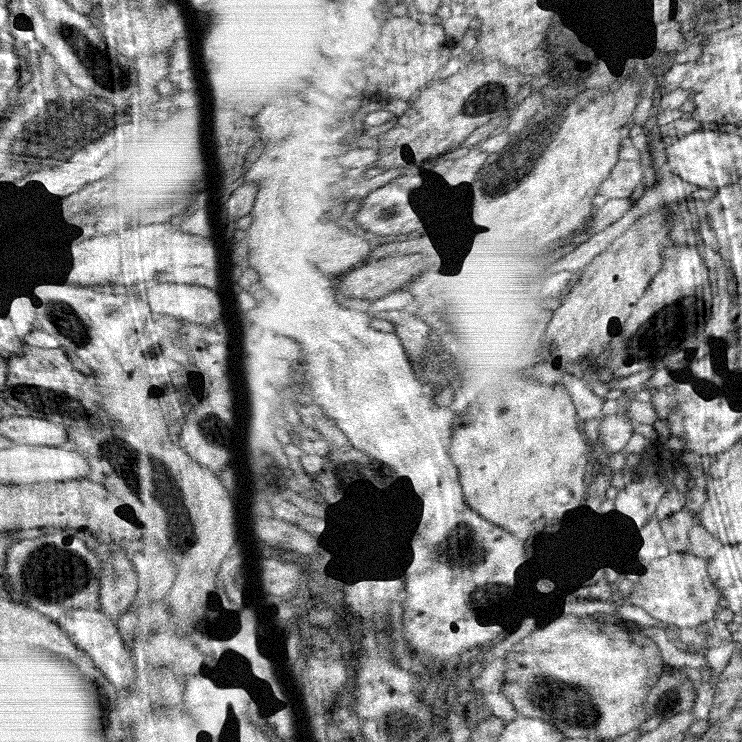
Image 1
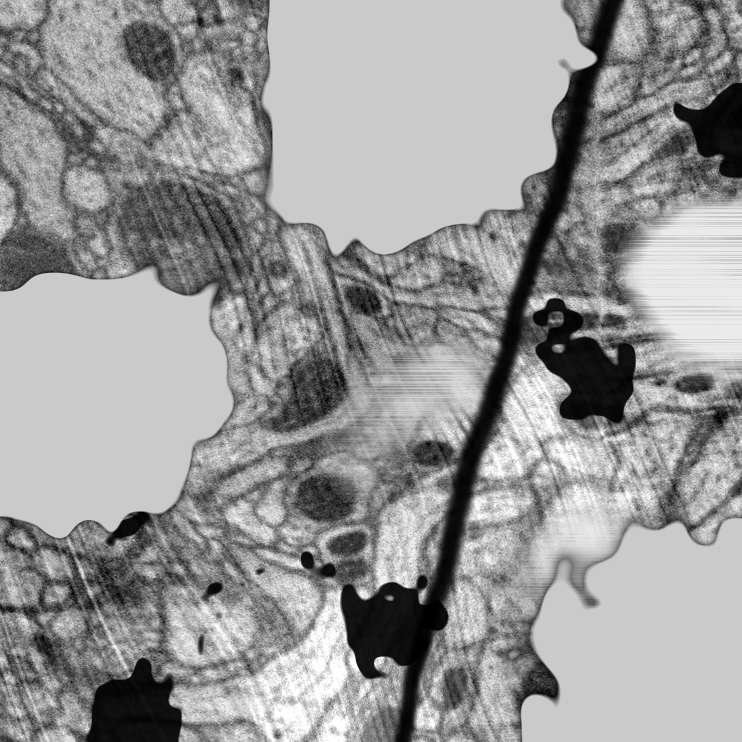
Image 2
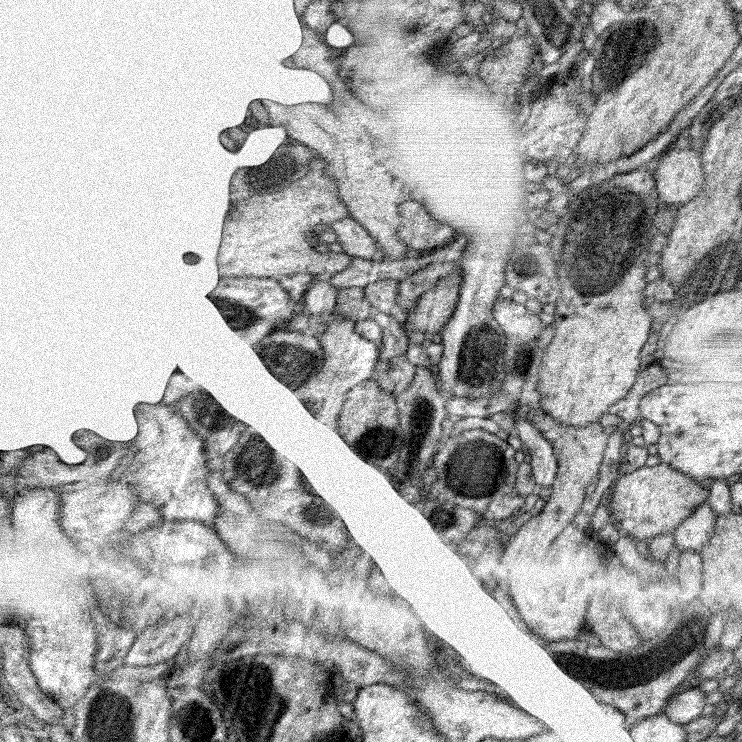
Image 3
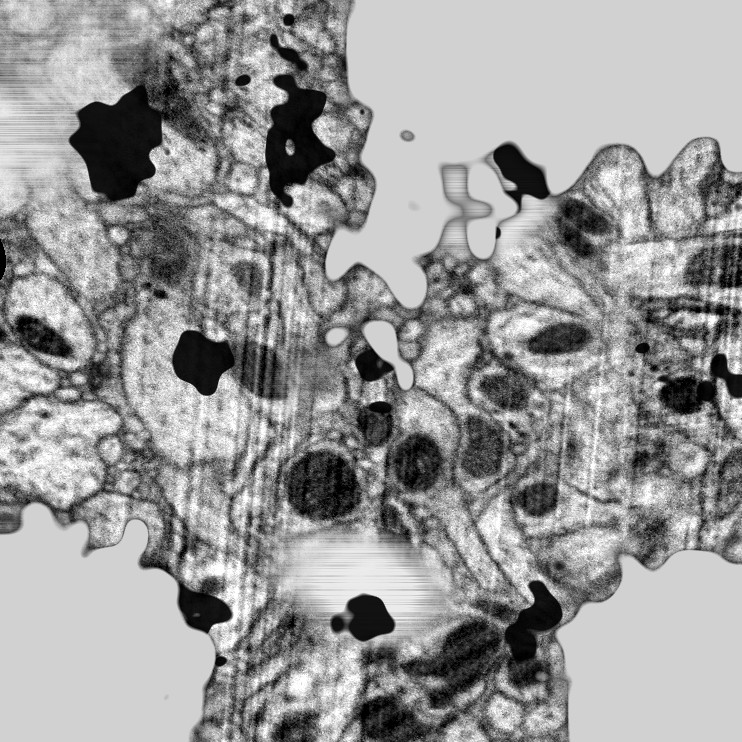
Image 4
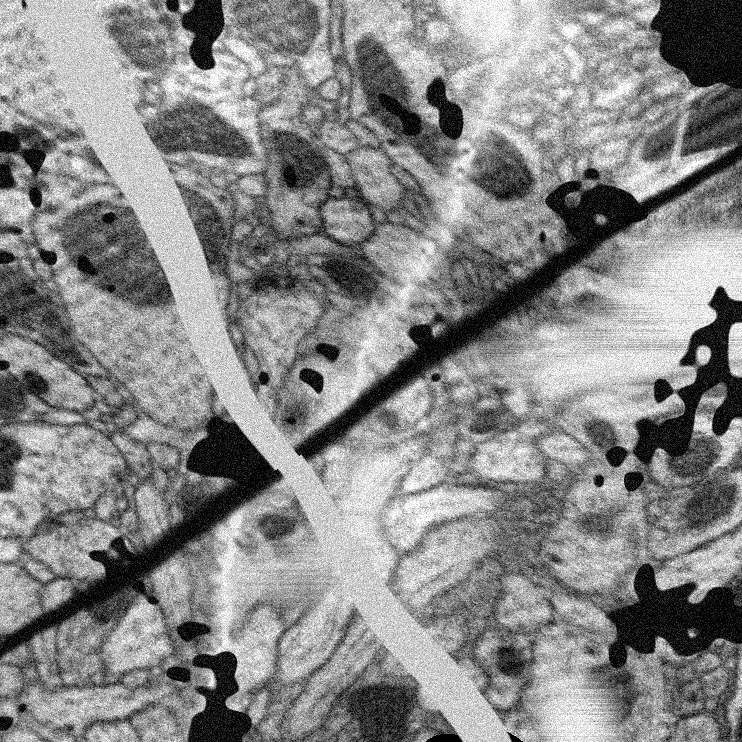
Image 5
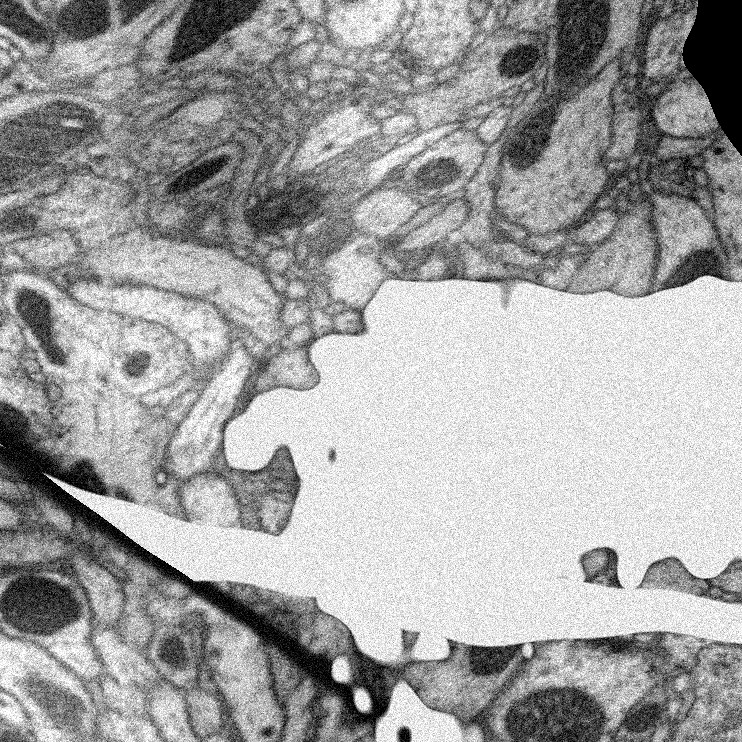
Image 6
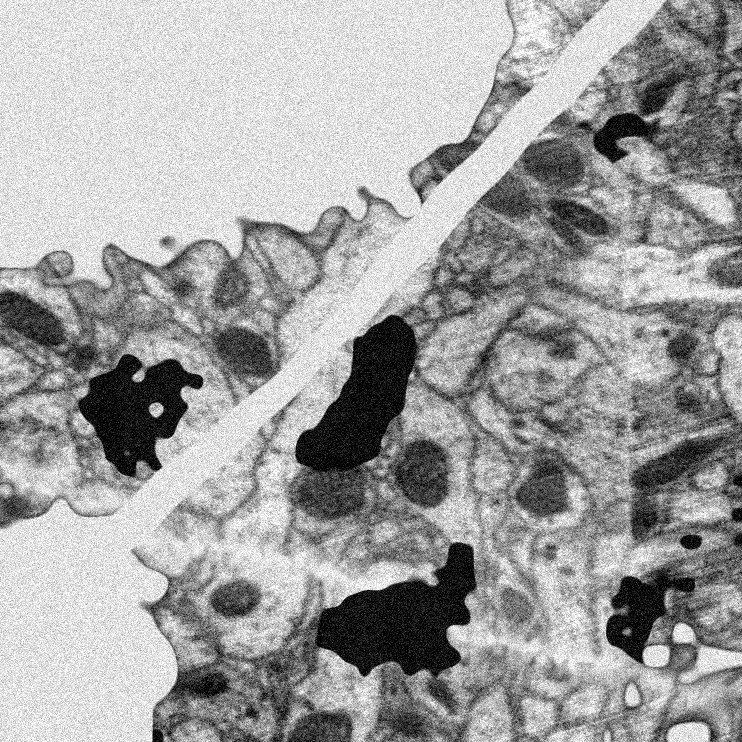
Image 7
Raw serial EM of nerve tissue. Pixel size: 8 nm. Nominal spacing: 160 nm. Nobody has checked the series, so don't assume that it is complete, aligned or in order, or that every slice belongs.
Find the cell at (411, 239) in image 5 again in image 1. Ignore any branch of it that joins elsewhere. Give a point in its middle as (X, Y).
(341, 253)

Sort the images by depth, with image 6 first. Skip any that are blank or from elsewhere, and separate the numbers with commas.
6, 1, 7, 4, 3, 2, 5

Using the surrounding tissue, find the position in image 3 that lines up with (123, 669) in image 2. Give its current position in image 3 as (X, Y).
(629, 657)

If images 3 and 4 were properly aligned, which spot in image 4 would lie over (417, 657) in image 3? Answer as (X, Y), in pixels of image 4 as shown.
(290, 638)

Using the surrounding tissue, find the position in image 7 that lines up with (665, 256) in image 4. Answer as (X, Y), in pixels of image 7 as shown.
(662, 261)

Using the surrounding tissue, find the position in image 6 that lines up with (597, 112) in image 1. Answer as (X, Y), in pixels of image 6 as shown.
(604, 69)

